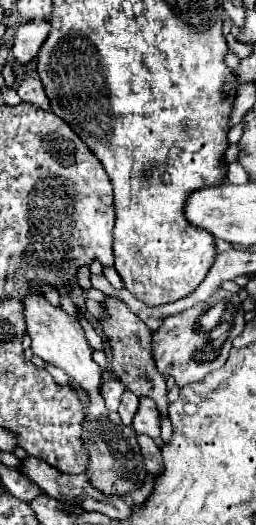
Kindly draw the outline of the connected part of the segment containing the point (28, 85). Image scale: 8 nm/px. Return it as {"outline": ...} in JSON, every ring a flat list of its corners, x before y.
{"outline":[[24,78,20,82,20,86,18,86,18,96,24,102,36,104,42,110,50,110,50,100,46,98,44,88,42,88,42,82,38,78]]}

